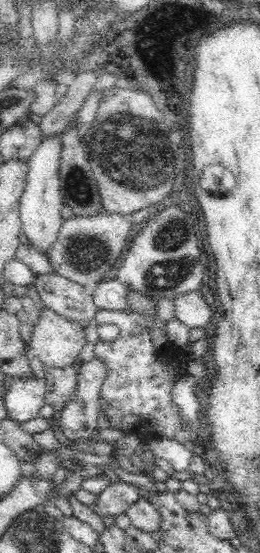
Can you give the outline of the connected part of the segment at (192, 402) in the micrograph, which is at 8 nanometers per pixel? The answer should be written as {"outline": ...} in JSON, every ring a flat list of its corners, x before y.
{"outline":[[186,374,178,377,175,381,173,394,173,402,181,408,187,426,194,426,197,424,200,411,200,398,198,398,196,391,199,380,196,377]]}

